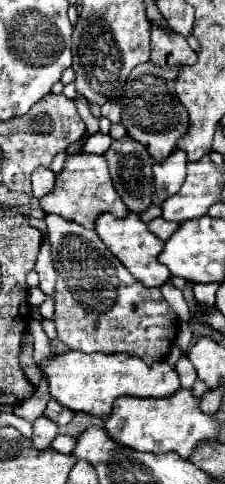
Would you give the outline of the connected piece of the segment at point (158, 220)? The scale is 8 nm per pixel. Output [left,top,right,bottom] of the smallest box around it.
[147,217,179,241]

